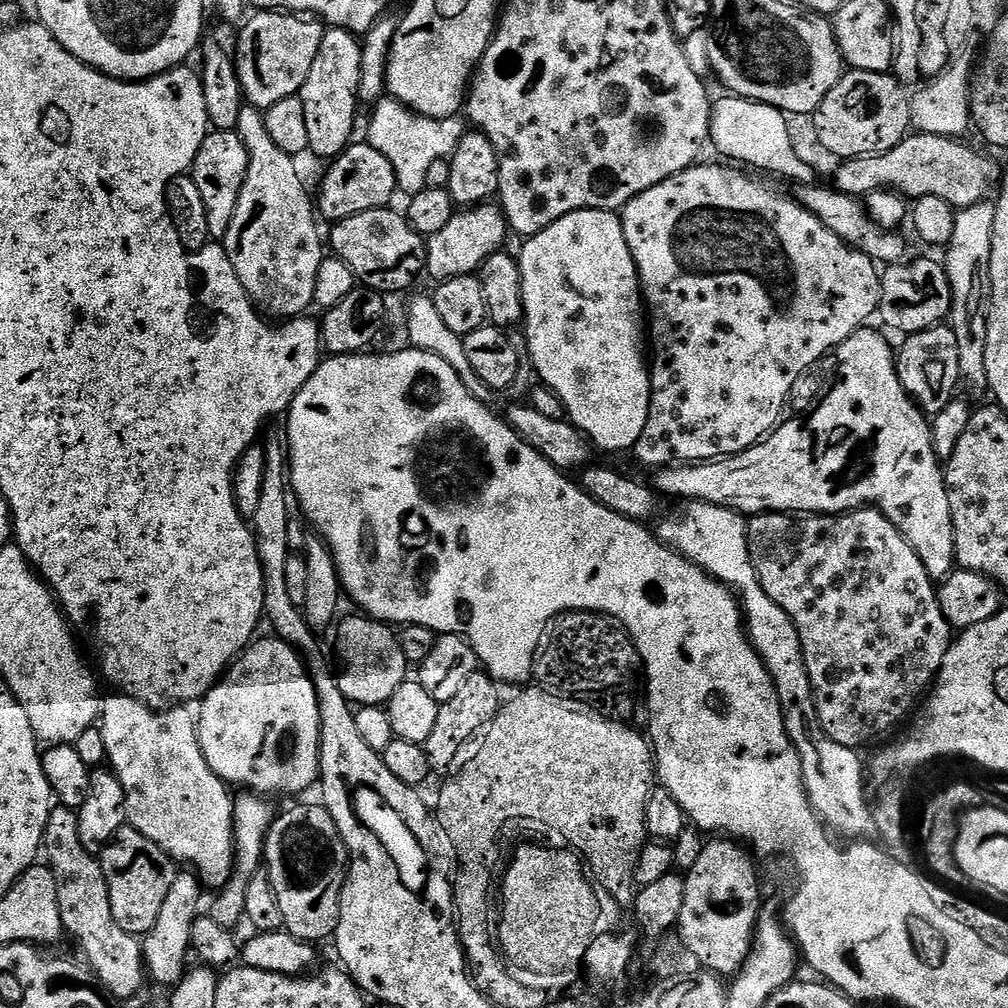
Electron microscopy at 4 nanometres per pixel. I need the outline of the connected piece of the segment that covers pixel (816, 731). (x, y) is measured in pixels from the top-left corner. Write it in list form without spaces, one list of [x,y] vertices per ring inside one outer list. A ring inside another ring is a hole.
[[[700,500],[684,502],[679,507],[676,516],[665,515],[659,521],[660,541],[736,593],[744,613],[748,638],[756,647],[778,690],[788,736],[804,761],[804,787],[808,789],[808,800],[825,825],[832,830],[837,828],[842,835],[848,836],[844,838],[859,837],[856,836],[859,832],[864,838],[875,837],[870,796],[868,800],[864,793],[861,753],[850,746],[842,746],[842,742],[834,742],[834,738],[822,730],[798,630],[794,630],[794,622],[790,622],[786,610],[782,610],[782,606],[778,606],[778,602],[774,602],[774,598],[762,590],[762,582],[758,582],[756,567],[748,549],[748,520],[732,508],[704,504]]]

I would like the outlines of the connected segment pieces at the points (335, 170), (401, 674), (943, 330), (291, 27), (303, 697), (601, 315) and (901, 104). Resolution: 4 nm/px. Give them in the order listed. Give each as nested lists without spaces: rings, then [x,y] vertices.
[[[353,142],[348,149],[327,165],[328,173],[320,184],[318,192],[318,212],[328,222],[354,218],[354,214],[366,214],[366,210],[387,208],[393,203],[392,199],[398,196],[394,166],[386,162],[374,146],[366,142]]]
[[[367,614],[356,615],[360,616],[345,615],[335,629],[336,648],[340,651],[341,662],[344,663],[344,669],[341,672],[339,669],[338,672],[340,689],[353,706],[384,706],[394,690],[398,690],[398,686],[409,679],[410,665],[400,645],[399,635],[389,625],[374,620]]]
[[[947,323],[927,328],[921,332],[910,332],[898,344],[896,352],[896,369],[898,378],[906,394],[924,411],[925,416],[935,418],[939,412],[946,410],[950,402],[957,399],[956,387],[961,387],[960,363],[958,362],[958,337]]]
[[[260,10],[255,15],[252,21],[249,19],[239,29],[240,41],[236,44],[236,50],[234,49],[234,59],[243,99],[251,107],[267,110],[274,106],[274,102],[282,102],[282,98],[297,95],[306,78],[310,78],[310,66],[314,66],[314,58],[318,58],[318,50],[322,46],[326,28],[315,18],[301,18],[299,15],[285,14],[280,10]]]
[[[279,638],[271,639],[257,639],[249,644],[229,667],[226,673],[227,678],[217,682],[198,704],[200,745],[206,762],[210,762],[210,770],[214,770],[214,774],[218,774],[218,778],[224,781],[225,784],[229,786],[241,784],[244,787],[241,789],[251,790],[264,798],[272,798],[275,792],[281,792],[284,796],[296,796],[299,792],[306,791],[311,784],[313,787],[320,779],[320,707],[318,706],[318,694],[314,690],[314,682],[304,666],[303,656],[292,645],[286,643],[285,640]]]
[[[583,208],[577,212],[558,218],[546,226],[536,236],[529,236],[523,241],[524,249],[518,252],[520,273],[522,274],[522,298],[524,299],[524,319],[522,329],[528,335],[527,359],[532,361],[533,373],[543,387],[554,390],[562,398],[567,419],[579,432],[583,432],[597,449],[604,452],[624,452],[635,449],[642,430],[646,430],[646,418],[650,414],[652,401],[652,373],[646,363],[646,305],[642,299],[640,272],[632,257],[630,246],[626,242],[624,227],[615,211],[603,208]]]
[[[845,71],[840,81],[822,98],[817,106],[814,117],[818,138],[831,153],[840,156],[841,161],[853,160],[859,156],[877,156],[890,151],[898,142],[909,135],[912,128],[912,102],[909,93],[904,93],[905,85],[888,72],[857,72]]]

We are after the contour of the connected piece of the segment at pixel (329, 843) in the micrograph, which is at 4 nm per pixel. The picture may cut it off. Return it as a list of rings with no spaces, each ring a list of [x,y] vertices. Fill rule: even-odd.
[[[304,804],[275,817],[264,841],[263,867],[270,878],[274,898],[278,898],[278,910],[282,910],[284,928],[294,938],[317,942],[335,937],[340,921],[340,899],[344,889],[344,878],[348,870],[348,848],[342,834],[328,809],[316,804]]]

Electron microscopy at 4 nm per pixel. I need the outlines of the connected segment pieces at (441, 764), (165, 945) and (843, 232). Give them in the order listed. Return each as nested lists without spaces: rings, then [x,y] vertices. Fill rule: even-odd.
[[[478,670],[470,676],[469,681],[459,688],[455,698],[440,705],[438,719],[434,721],[434,734],[424,744],[426,754],[430,758],[433,773],[444,772],[460,756],[460,751],[467,746],[470,739],[477,736],[492,723],[500,712],[503,698],[500,698],[501,687],[488,673]]]
[[[188,870],[177,871],[174,878],[174,886],[170,886],[170,894],[166,894],[166,902],[162,902],[162,911],[158,914],[158,922],[154,922],[154,926],[143,937],[142,947],[144,950],[144,963],[146,972],[149,977],[152,976],[160,984],[168,984],[174,986],[184,977],[188,956],[190,960],[190,949],[192,947],[192,931],[194,930],[194,922],[196,917],[201,915],[200,908],[200,892],[202,893],[202,885],[195,875]]]
[[[797,183],[795,185],[794,198],[806,210],[810,210],[810,214],[814,214],[818,218],[818,222],[822,222],[822,226],[826,226],[826,230],[834,230],[834,234],[838,234],[838,238],[842,238],[851,248],[856,248],[862,254],[866,254],[884,266],[901,263],[909,255],[908,248],[904,245],[904,240],[896,230],[885,230],[877,226],[872,217],[869,216],[865,205],[861,203],[855,196],[848,196],[845,192],[839,192],[835,186],[820,186],[821,183],[812,184]]]

